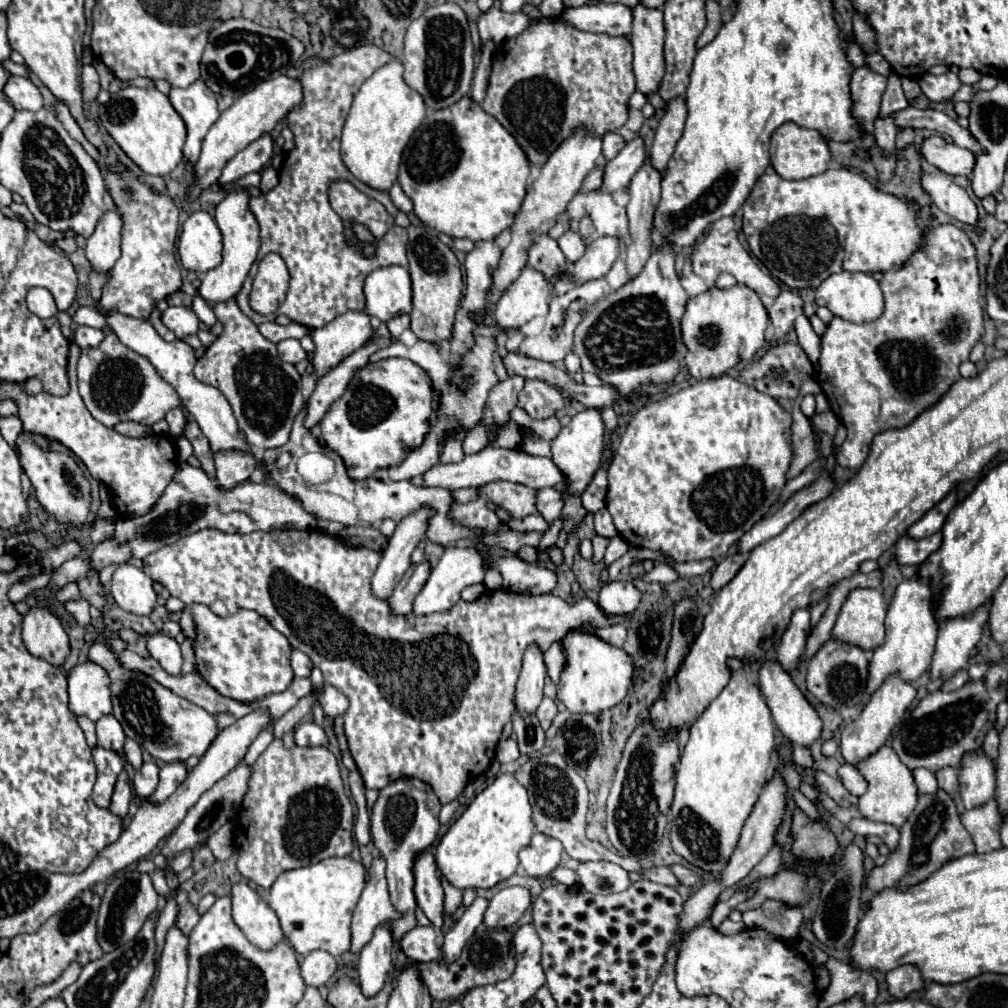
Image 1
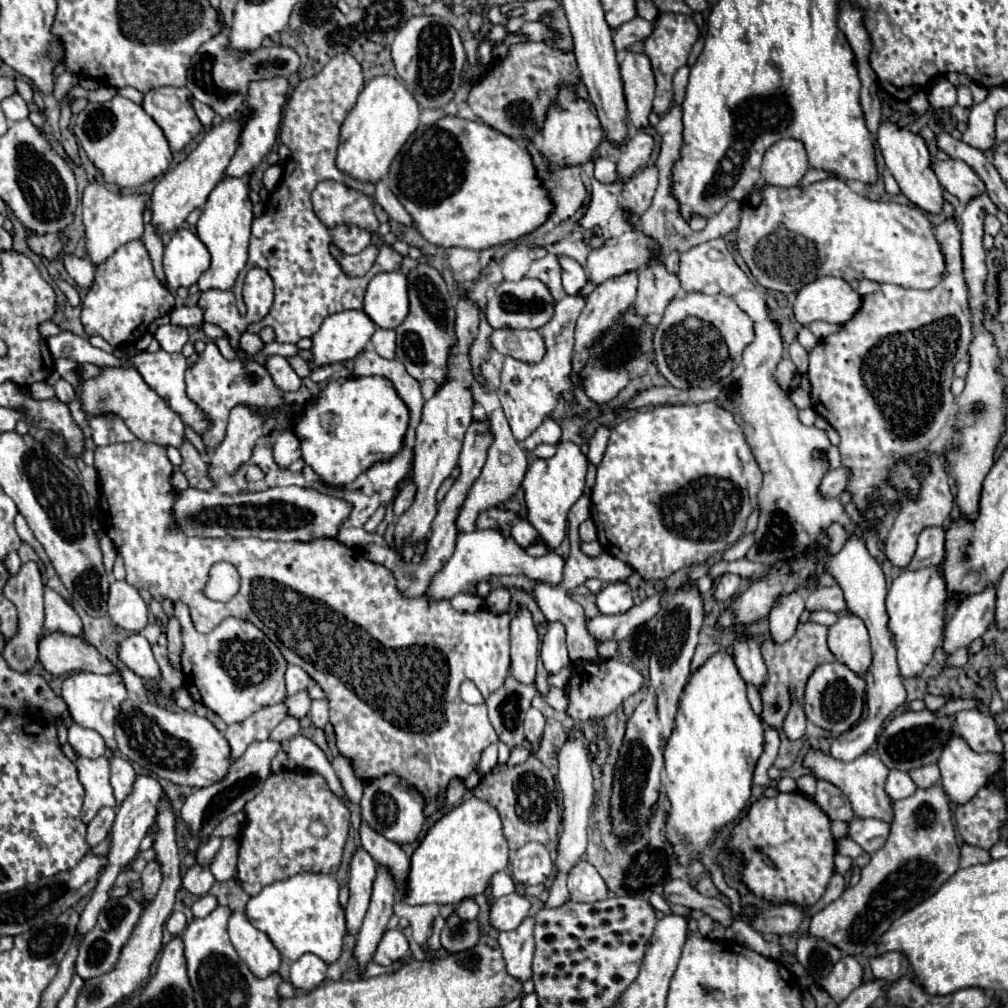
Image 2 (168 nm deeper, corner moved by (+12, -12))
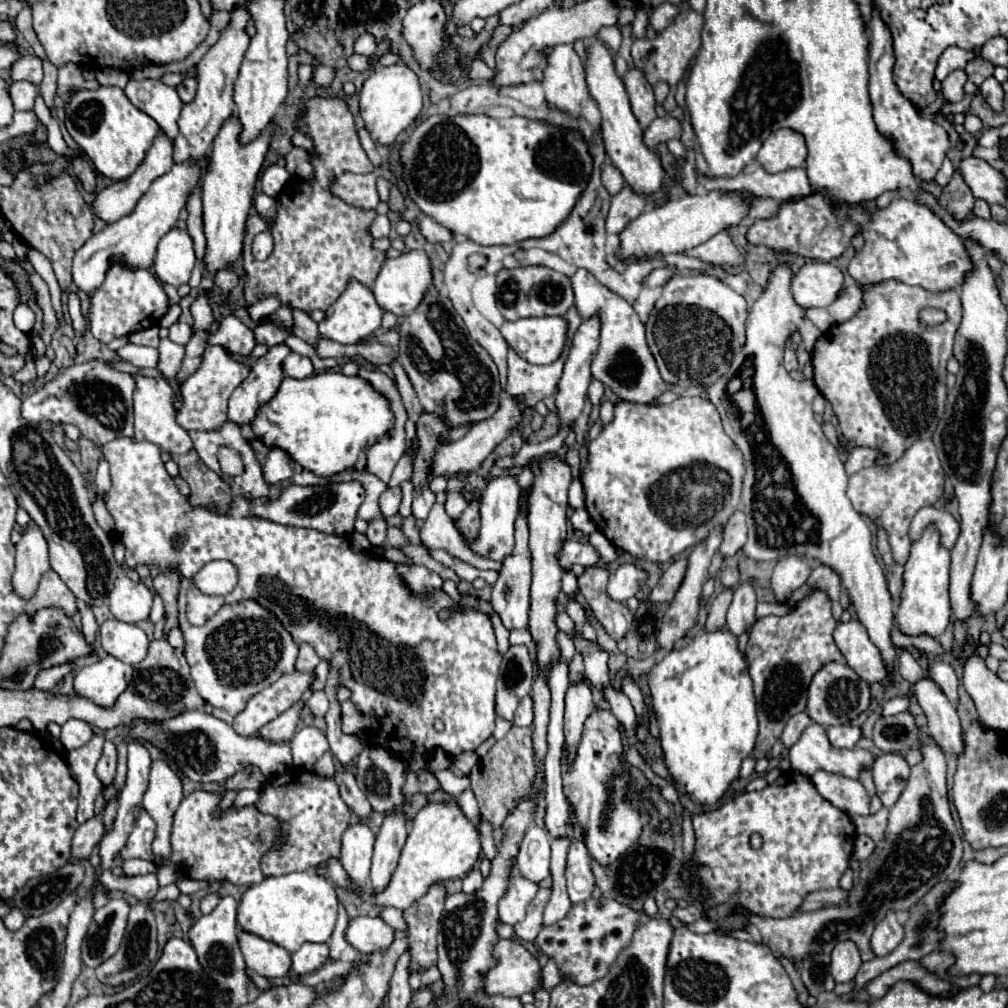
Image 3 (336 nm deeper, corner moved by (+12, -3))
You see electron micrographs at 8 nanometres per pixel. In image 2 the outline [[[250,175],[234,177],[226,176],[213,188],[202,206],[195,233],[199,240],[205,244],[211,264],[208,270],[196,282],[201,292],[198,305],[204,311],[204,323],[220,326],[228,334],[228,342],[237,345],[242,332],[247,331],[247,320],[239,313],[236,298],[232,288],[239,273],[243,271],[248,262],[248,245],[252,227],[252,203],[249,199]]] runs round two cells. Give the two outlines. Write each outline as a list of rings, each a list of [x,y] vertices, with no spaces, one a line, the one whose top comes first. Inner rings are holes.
[[[250,175],[234,177],[226,176],[213,188],[202,206],[195,233],[199,240],[205,244],[211,264],[208,270],[196,282],[201,293],[216,290],[232,290],[237,276],[243,271],[248,262],[248,245],[252,227],[252,203],[249,199]]]
[[[212,289],[200,295],[198,305],[204,311],[204,323],[220,326],[228,334],[228,342],[237,345],[248,323],[239,313],[232,290]]]

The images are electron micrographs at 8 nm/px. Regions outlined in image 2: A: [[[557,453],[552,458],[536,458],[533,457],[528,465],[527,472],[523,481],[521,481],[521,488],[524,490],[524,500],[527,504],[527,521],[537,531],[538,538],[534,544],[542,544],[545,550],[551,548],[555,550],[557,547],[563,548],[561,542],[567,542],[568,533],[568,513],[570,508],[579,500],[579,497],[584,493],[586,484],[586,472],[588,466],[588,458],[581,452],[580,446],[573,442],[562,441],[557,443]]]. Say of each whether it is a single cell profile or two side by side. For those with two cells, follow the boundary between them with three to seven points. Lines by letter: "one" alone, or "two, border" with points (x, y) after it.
A: one

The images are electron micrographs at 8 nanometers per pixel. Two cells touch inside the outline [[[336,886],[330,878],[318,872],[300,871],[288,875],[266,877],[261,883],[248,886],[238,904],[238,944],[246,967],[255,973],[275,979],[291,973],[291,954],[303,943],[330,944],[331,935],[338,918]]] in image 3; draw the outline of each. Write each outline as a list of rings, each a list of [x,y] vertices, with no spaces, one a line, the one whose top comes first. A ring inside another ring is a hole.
[[[300,871],[288,875],[266,877],[261,883],[248,886],[238,904],[238,928],[249,931],[267,941],[280,945],[290,954],[297,951],[303,943],[330,944],[331,935],[338,918],[338,899],[336,886],[330,878],[318,872]]]
[[[240,928],[238,944],[246,967],[255,973],[270,980],[291,973],[291,954],[280,945]]]

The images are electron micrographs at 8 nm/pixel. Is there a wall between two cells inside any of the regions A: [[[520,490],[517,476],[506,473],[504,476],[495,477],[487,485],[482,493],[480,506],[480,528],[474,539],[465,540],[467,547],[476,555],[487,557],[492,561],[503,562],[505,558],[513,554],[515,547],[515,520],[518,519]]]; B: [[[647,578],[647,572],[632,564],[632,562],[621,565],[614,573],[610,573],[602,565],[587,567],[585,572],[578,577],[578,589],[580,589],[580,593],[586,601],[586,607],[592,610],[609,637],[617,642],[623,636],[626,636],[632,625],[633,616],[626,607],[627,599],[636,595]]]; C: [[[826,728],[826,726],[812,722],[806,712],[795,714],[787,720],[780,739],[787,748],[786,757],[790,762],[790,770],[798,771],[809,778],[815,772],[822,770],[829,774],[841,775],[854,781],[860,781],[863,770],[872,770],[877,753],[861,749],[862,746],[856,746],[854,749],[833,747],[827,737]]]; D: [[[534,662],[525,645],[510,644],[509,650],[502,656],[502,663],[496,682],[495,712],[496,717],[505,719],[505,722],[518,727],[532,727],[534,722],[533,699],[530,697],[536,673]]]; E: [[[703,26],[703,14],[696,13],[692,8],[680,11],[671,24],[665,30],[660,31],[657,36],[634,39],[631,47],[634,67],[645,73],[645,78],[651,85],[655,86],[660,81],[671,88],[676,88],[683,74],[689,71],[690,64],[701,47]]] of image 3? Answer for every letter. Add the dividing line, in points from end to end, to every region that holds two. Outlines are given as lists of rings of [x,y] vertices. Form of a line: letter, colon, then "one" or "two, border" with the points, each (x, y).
A: one
B: two, border (610, 573), (605, 592), (614, 600), (625, 604)
C: two, border (812, 722), (800, 736), (787, 749)
D: two, border (529, 695), (527, 694), (516, 706), (512, 723)
E: one

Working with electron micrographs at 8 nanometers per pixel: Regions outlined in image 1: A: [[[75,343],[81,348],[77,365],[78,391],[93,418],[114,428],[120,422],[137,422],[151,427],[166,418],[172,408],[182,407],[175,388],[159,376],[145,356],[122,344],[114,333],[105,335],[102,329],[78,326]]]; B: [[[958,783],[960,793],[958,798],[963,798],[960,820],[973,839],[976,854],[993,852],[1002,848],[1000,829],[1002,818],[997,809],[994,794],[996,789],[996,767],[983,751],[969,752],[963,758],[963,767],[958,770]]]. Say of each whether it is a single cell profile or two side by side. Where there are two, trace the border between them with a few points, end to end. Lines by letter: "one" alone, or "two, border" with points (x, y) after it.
A: two, border (105, 335), (95, 346), (81, 349)
B: two, border (993, 798), (991, 797), (984, 803), (963, 811)

